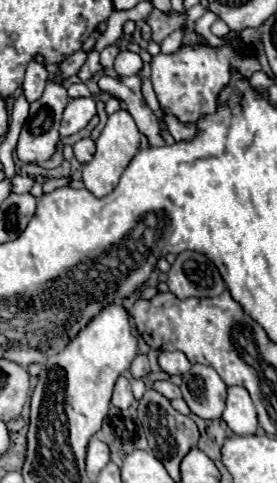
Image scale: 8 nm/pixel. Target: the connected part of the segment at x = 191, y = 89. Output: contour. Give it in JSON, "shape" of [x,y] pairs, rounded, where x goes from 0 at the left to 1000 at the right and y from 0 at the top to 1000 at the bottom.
{"shape":[[[830,68],[816,77],[809,97],[758,97],[751,101],[664,101],[650,97],[621,114],[563,114],[549,122],[549,176],[563,188],[563,201],[592,226],[621,226],[635,242],[664,255],[708,251],[708,242],[729,242],[736,234],[765,234],[780,226],[780,201],[809,176],[823,176],[823,151],[838,151],[838,135],[881,151],[881,159],[903,159],[917,147],[939,143],[931,114],[910,106],[910,114],[866,114],[852,93],[830,89],[830,81],[852,77],[852,68]]]}

